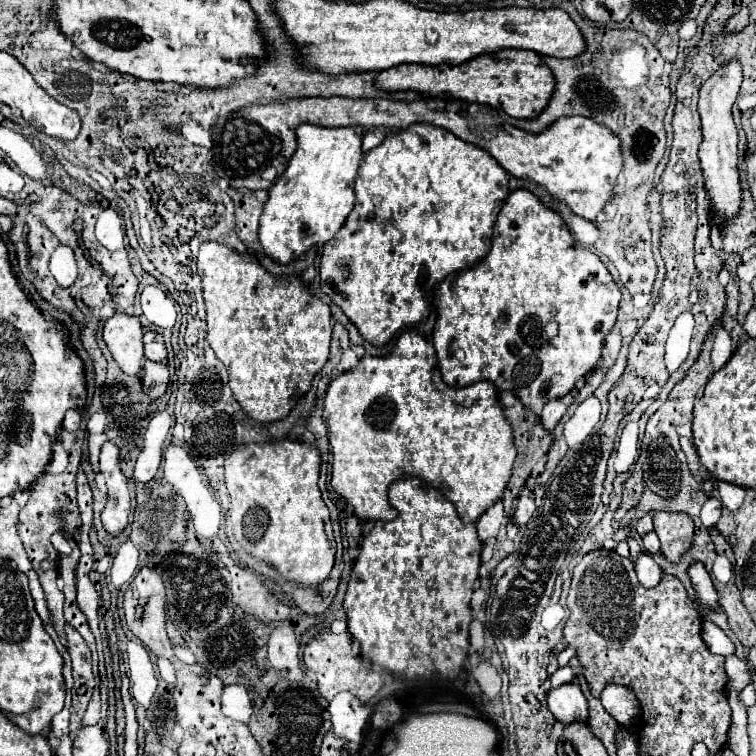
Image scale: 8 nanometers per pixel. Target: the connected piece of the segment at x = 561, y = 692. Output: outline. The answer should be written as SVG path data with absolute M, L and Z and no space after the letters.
M576 682L552 688L548 692L548 706L554 718L560 720L562 724L588 720L588 702Z

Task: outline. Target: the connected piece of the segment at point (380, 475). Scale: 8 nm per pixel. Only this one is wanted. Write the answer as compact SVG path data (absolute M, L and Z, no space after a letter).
M416 330L402 332L390 354L366 354L358 366L334 378L324 398L324 420L334 454L332 488L354 506L354 514L362 520L376 522L394 518L386 496L388 486L412 474L440 490L458 508L464 522L474 522L502 498L512 476L512 464L516 460L514 432L500 408L498 390L488 380L474 382L472 388L450 388L442 382L434 344Z

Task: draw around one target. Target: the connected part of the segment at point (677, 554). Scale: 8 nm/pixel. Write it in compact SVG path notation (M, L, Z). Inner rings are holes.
M652 512L654 532L660 538L660 552L670 564L678 564L694 540L694 524L682 512Z

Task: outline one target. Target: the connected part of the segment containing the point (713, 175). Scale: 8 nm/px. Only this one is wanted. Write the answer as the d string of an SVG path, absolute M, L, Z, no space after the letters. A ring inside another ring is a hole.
M736 60L724 64L702 88L700 88L700 102L698 110L702 116L702 130L704 140L698 150L704 188L708 198L708 212L716 216L724 226L728 220L736 218L742 208L742 186L738 176L738 130L732 120L732 104L736 102L738 90L742 82L742 68Z

